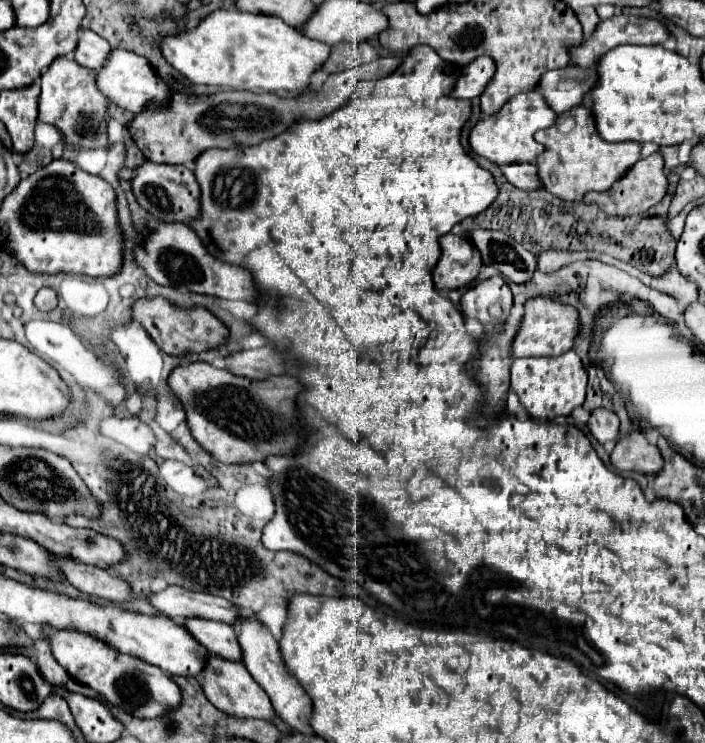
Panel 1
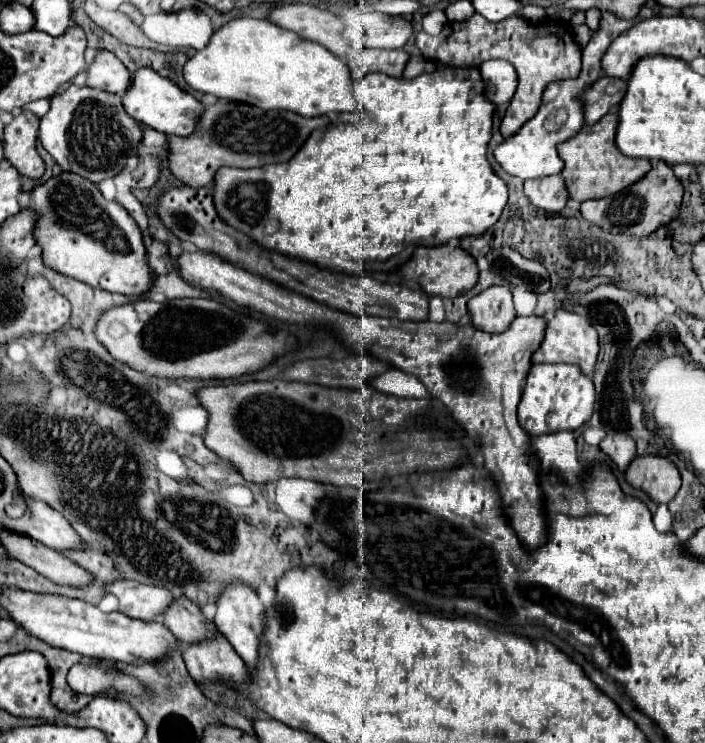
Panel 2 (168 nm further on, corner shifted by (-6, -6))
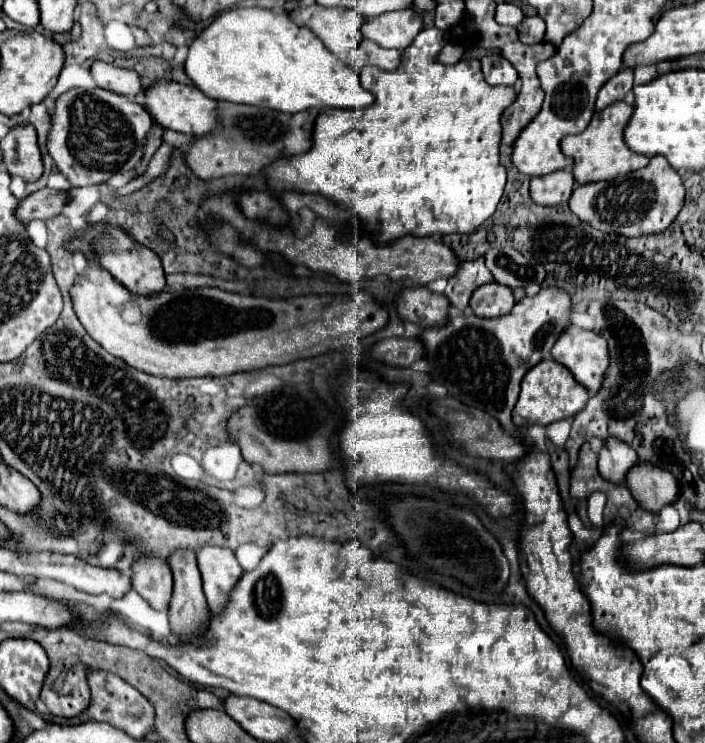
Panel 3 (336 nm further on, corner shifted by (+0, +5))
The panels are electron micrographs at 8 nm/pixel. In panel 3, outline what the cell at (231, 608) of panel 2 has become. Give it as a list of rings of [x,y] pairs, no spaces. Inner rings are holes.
[[[204,545],[204,549],[200,549],[196,557],[198,569],[202,573],[202,587],[208,607],[212,611],[220,611],[228,601],[230,589],[238,583],[244,571],[236,561],[234,553],[226,547]]]

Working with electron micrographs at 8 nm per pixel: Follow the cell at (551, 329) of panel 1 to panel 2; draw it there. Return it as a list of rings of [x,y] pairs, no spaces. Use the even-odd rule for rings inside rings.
[[[558,308],[548,320],[546,332],[544,332],[544,340],[540,344],[540,348],[534,352],[532,362],[550,362],[550,364],[558,364],[558,362],[574,362],[582,368],[584,374],[592,374],[594,372],[594,364],[596,364],[596,356],[600,350],[598,344],[598,332],[592,328],[592,324],[588,324],[588,320],[576,312]]]

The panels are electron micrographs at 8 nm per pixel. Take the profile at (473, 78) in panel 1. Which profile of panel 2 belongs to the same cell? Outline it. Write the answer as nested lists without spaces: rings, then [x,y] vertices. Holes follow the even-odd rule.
[[[488,60],[480,66],[480,74],[484,80],[484,96],[496,106],[508,104],[516,90],[514,66],[506,60]]]

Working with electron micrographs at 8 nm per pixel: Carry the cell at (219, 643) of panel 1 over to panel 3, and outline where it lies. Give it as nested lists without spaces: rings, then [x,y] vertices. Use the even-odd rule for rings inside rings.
[[[140,557],[132,563],[132,589],[144,597],[156,611],[168,609],[172,597],[172,571],[160,557]]]

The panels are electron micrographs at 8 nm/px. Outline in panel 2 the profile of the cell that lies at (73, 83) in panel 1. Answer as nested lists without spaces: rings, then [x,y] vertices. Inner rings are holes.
[[[70,84],[66,90],[52,96],[50,110],[40,120],[38,138],[62,170],[76,172],[96,184],[130,164],[130,158],[138,154],[136,146],[142,138],[142,130],[138,128],[138,122],[126,114],[118,94]]]

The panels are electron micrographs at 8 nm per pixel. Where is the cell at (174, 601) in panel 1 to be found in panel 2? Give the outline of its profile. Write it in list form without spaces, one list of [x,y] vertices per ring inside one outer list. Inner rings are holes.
[[[118,580],[106,586],[120,600],[120,612],[126,612],[132,618],[154,620],[162,616],[166,608],[176,600],[168,588],[138,584],[136,580]]]

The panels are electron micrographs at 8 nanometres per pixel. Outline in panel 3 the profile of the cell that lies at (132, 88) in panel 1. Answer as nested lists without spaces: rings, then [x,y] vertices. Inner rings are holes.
[[[174,81],[156,83],[156,87],[144,93],[144,107],[154,115],[154,121],[158,121],[164,129],[172,129],[172,131],[186,133],[192,137],[210,135],[218,125],[218,115],[216,115],[218,103],[214,99],[208,99],[194,85],[182,85]]]

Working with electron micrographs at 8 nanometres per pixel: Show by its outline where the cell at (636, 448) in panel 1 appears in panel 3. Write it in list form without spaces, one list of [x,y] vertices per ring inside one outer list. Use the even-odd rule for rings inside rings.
[[[640,463],[628,473],[628,489],[642,509],[658,513],[662,507],[672,505],[680,493],[678,479],[666,469]]]

